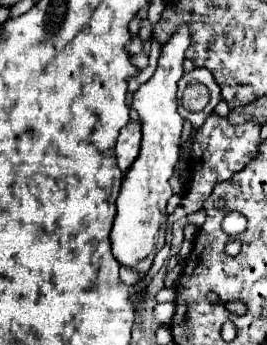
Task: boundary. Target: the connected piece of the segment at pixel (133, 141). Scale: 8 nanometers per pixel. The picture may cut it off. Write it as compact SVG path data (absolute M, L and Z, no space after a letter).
M132 120L130 124L126 124L120 130L114 152L116 152L118 168L122 170L122 176L126 176L130 166L134 164L134 160L140 154L140 122L138 120Z

